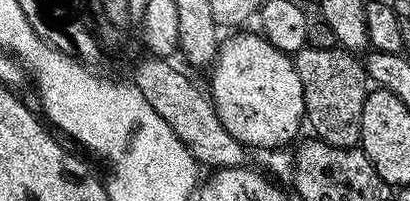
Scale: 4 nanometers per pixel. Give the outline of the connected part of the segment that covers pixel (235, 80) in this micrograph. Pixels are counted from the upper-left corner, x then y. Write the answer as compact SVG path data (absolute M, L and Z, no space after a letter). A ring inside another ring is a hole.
M247 30L236 31L231 34L236 36L231 36L228 40L226 37L220 43L219 51L215 53L215 63L210 69L209 99L225 130L241 145L247 148L282 148L290 145L289 142L298 134L299 127L304 127L305 124L301 78L297 78L294 59L288 53L277 50L277 46L270 44L261 34L243 31Z

